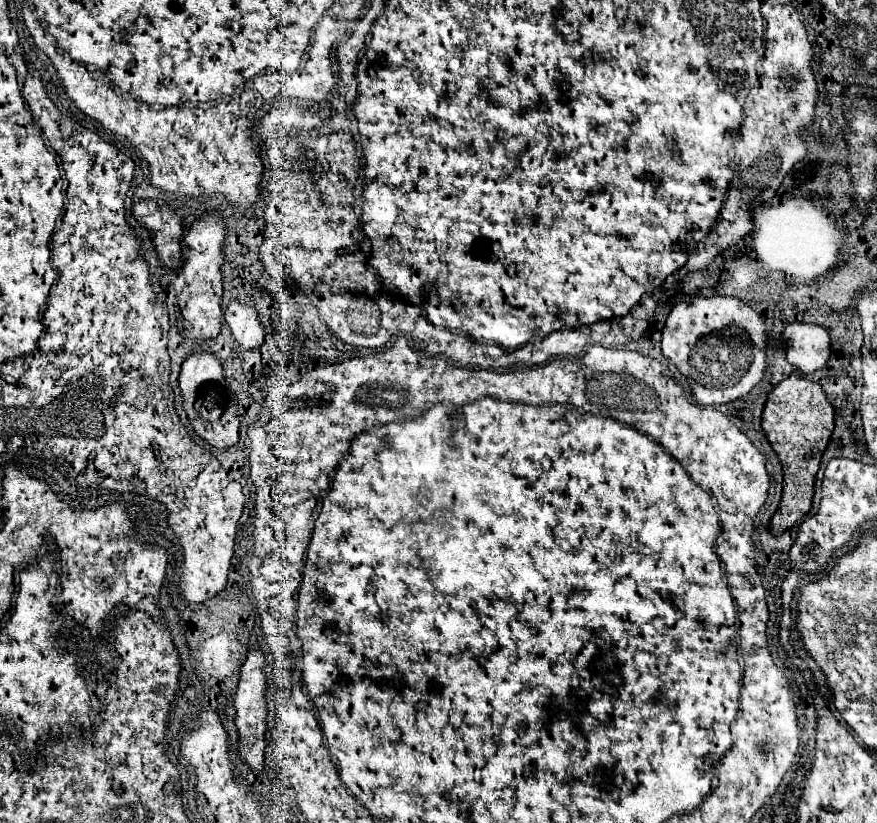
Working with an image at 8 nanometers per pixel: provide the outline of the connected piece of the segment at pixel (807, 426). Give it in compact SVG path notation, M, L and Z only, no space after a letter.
M795 370L789 378L781 380L767 398L763 410L763 430L779 454L783 464L783 496L777 514L771 518L771 532L781 534L797 524L813 504L813 482L819 470L821 456L827 448L827 442L833 434L833 416L835 408L827 400L819 382L807 380L799 370Z

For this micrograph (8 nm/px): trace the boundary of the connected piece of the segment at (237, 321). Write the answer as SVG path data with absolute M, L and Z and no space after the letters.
M253 302L229 304L225 308L225 322L229 324L233 338L243 350L257 348L263 344L265 328L261 322L261 314Z

